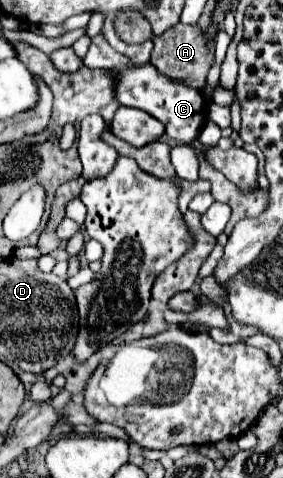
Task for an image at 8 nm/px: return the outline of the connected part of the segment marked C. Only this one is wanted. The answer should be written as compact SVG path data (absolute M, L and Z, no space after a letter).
M152 63L120 71L118 85L116 85L116 97L122 105L142 109L142 111L150 113L152 117L160 119L166 125L168 137L174 141L192 143L198 137L198 133L206 121L208 103L204 99L204 93L196 91L192 87L184 87L184 83L164 79L164 75L160 75L160 71L156 71L156 67L152 67Z

